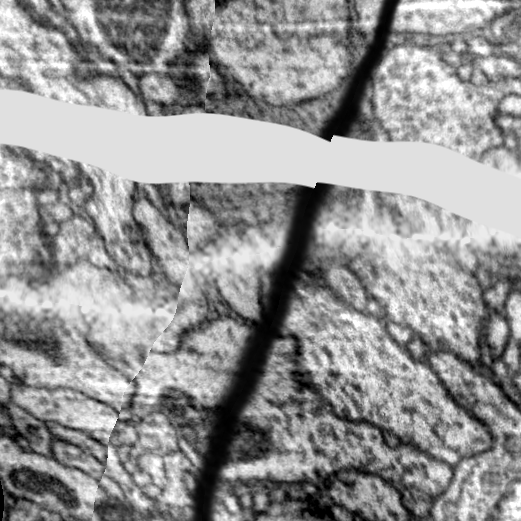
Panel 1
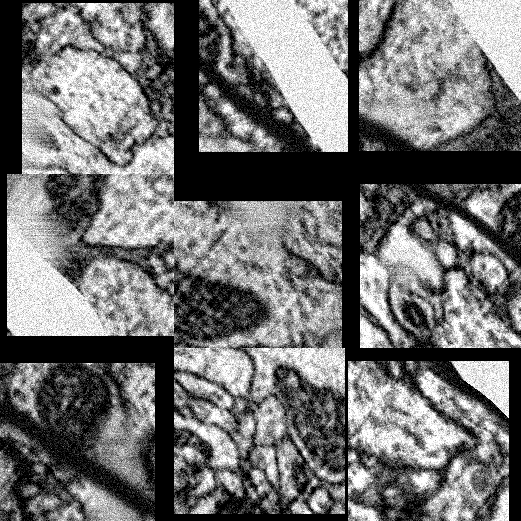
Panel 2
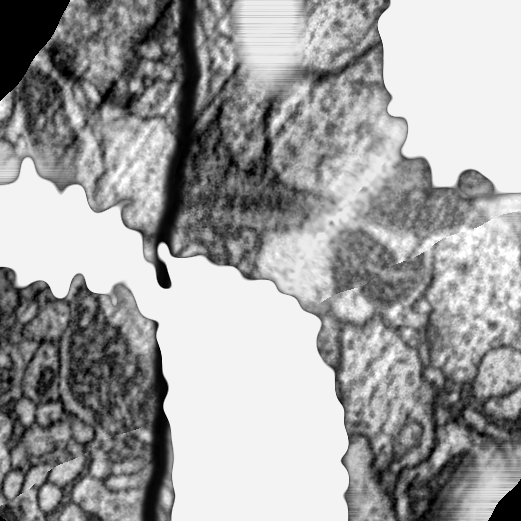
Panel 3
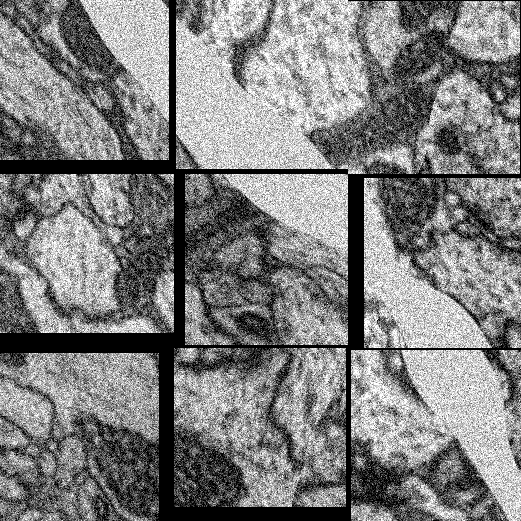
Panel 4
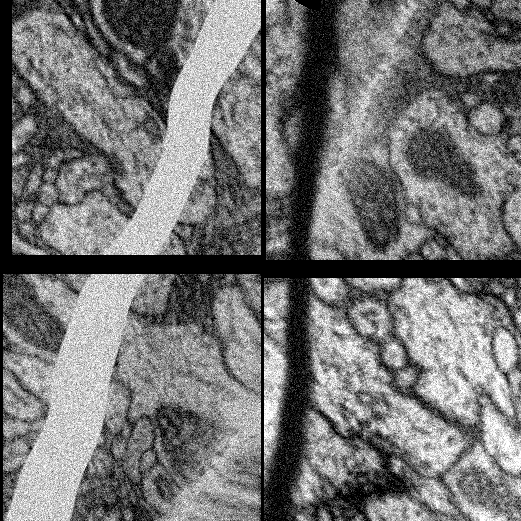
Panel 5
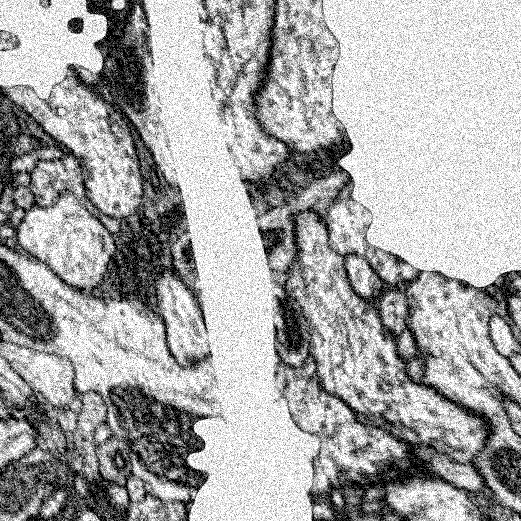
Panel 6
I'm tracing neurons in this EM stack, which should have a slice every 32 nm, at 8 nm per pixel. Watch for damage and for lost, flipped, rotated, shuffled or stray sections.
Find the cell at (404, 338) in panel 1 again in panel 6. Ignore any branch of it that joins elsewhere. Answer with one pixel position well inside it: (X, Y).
(408, 347)

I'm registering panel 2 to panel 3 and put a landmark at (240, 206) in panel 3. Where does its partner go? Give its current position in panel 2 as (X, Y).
(418, 202)

